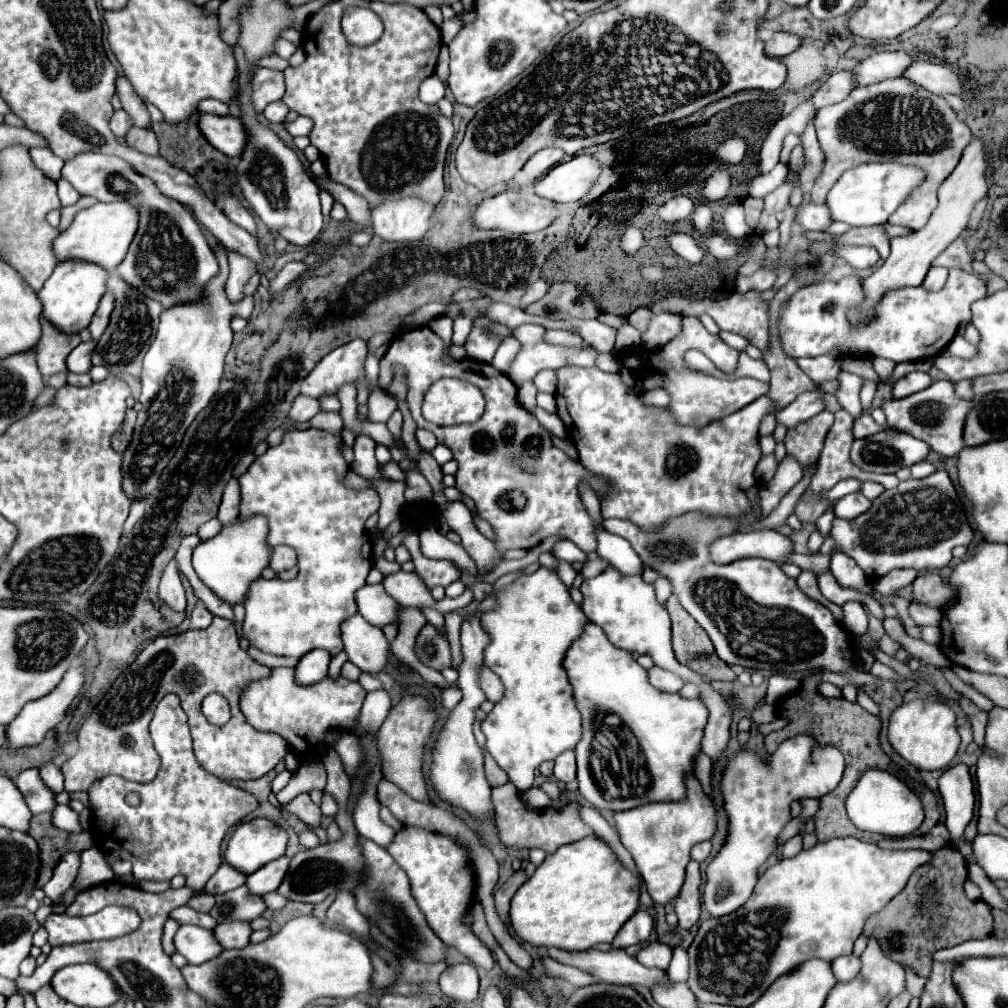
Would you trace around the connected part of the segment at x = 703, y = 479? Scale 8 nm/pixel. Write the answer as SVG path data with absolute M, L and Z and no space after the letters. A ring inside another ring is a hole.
M564 366L556 370L556 402L558 416L566 424L568 436L572 436L578 448L580 464L594 476L610 482L608 504L602 504L604 518L632 520L644 530L656 530L668 518L680 516L690 510L702 510L706 514L736 516L748 510L748 498L744 492L754 486L754 468L760 460L758 426L764 416L776 414L778 404L760 396L742 410L716 420L704 428L676 424L664 408L648 408L636 394L628 394L618 374L608 374L592 368Z

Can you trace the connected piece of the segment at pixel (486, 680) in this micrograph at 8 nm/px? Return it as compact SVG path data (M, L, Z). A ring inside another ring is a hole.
M486 666L480 668L480 688L484 690L484 694L490 702L498 702L502 698L502 692L504 692L500 678Z

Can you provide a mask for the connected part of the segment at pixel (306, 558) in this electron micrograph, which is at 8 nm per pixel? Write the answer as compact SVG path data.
M320 428L308 430L290 430L284 434L282 442L274 448L268 448L264 456L256 458L256 462L242 474L240 480L240 516L264 514L270 524L268 544L288 544L298 554L298 576L292 580L264 580L260 578L250 586L244 608L246 618L242 624L242 638L250 642L250 646L274 654L274 656L292 656L300 658L310 650L322 648L336 656L342 650L340 642L340 622L358 612L354 594L360 586L366 584L366 576L372 568L372 542L366 534L364 522L378 512L380 498L376 490L352 490L346 486L344 478L348 474L348 464L342 456L342 436L332 434Z

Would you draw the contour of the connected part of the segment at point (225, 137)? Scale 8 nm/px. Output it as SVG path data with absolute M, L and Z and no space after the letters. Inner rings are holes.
M200 114L198 118L200 132L216 150L224 152L226 156L240 156L246 144L244 126L240 118L234 116L214 116L214 114Z

